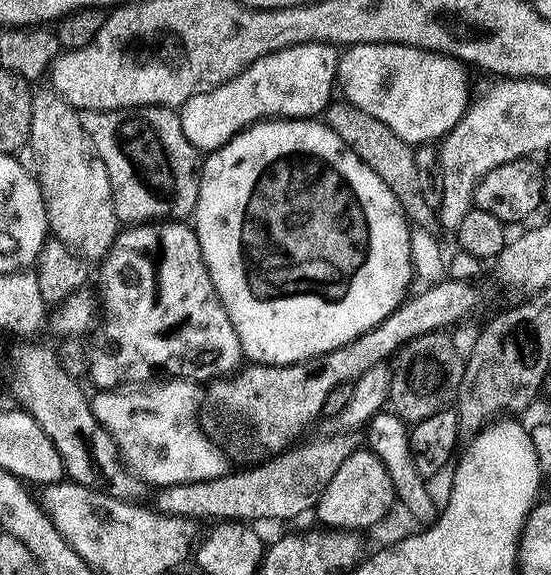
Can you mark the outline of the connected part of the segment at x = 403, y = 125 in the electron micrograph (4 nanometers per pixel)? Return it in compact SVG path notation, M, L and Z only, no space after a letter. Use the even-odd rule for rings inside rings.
M377 43L374 45L363 45L358 49L352 50L355 51L351 56L346 56L345 59L345 87L351 90L351 95L356 104L362 110L367 111L373 117L377 117L377 121L381 121L385 125L389 125L389 129L393 129L393 133L397 133L401 136L402 139L408 141L423 141L426 135L435 135L438 131L447 131L450 132L452 129L459 126L460 123L466 122L467 116L472 114L472 111L479 99L481 94L489 94L499 87L499 82L501 82L501 76L499 72L490 70L486 67L483 67L479 63L474 63L471 59L465 59L461 55L456 55L449 51L422 51L416 47L406 47L400 43Z

